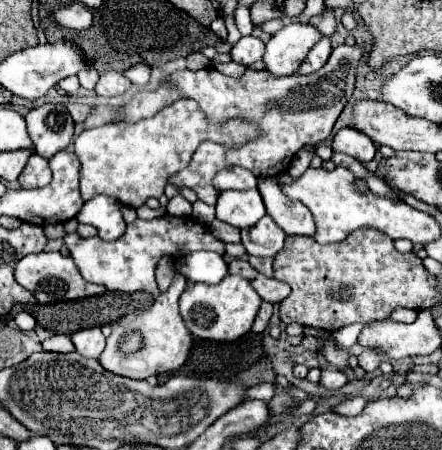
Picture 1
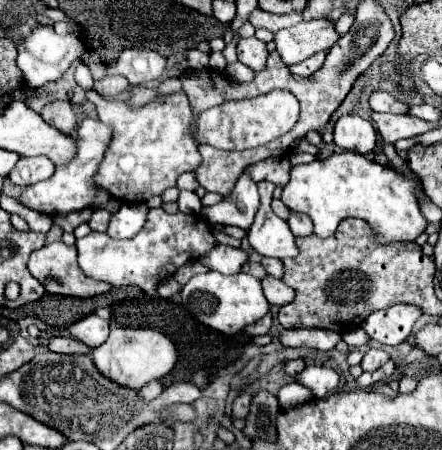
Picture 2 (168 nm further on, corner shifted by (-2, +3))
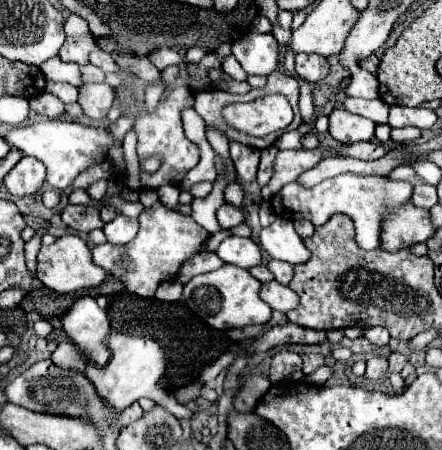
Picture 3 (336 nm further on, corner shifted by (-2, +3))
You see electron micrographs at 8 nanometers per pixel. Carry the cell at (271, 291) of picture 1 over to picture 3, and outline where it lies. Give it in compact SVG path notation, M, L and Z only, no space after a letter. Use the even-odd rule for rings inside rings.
M276 280L264 282L262 290L260 290L260 298L272 308L272 310L280 310L280 312L290 312L298 306L298 296L296 292L292 292L288 286L282 286Z

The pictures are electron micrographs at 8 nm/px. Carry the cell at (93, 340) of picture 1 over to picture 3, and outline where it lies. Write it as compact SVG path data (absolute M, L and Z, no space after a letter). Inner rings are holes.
M84 296L74 302L74 306L62 316L62 326L74 344L82 348L88 361L104 366L110 359L106 346L106 334L110 330L110 320L96 300Z

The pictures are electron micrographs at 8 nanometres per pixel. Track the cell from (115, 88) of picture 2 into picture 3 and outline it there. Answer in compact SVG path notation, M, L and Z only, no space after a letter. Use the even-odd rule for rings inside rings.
M106 82L84 84L80 88L78 104L82 106L84 114L92 120L104 120L108 110L112 108L112 102L114 102L114 88L108 86Z

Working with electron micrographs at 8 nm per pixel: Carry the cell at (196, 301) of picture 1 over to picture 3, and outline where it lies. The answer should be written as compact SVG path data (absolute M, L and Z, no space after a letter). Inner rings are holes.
M224 264L214 272L194 276L184 286L184 300L194 314L198 314L216 330L232 330L232 328L242 328L250 324L266 324L270 320L272 310L268 304L260 300L258 296L260 286L262 284L254 276L250 276L248 270Z

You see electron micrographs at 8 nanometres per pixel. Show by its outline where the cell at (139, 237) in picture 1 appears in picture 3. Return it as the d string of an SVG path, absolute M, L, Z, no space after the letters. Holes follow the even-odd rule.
M156 204L154 208L148 208L142 212L140 220L140 232L138 236L128 244L98 244L92 248L92 262L100 268L104 268L108 274L122 280L130 292L142 298L152 298L158 284L166 280L174 280L180 266L194 254L202 250L202 246L208 240L208 232L198 226L192 216L184 216L180 212L168 210L162 204Z

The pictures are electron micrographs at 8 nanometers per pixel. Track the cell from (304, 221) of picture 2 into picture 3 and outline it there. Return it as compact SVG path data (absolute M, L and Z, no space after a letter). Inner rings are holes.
M304 218L302 220L294 220L294 228L296 228L300 238L308 238L308 236L314 234L314 224L310 220L304 220Z

